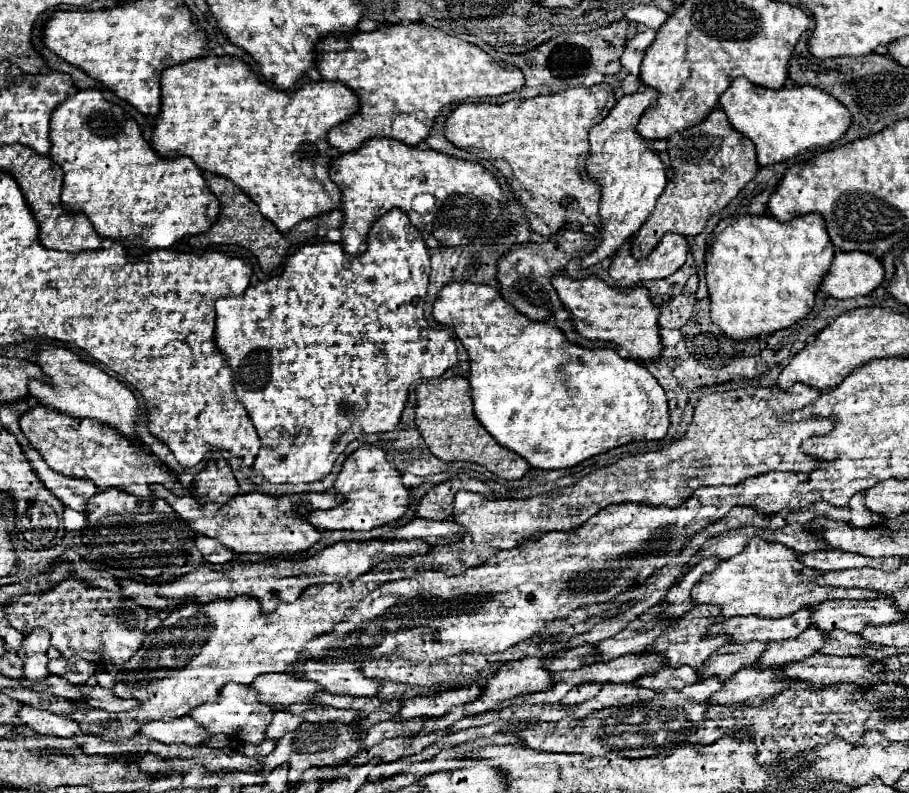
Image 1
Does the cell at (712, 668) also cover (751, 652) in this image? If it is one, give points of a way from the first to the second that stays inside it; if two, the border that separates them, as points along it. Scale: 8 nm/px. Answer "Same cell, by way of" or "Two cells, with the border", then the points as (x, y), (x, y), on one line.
Same cell, by way of (732, 658)

